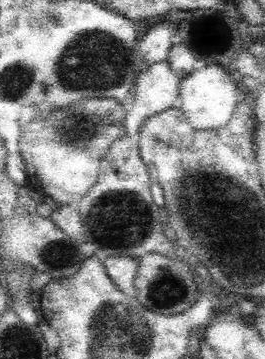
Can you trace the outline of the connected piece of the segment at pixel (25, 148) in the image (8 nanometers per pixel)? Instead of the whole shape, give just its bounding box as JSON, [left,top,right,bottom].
[19,97,127,206]

